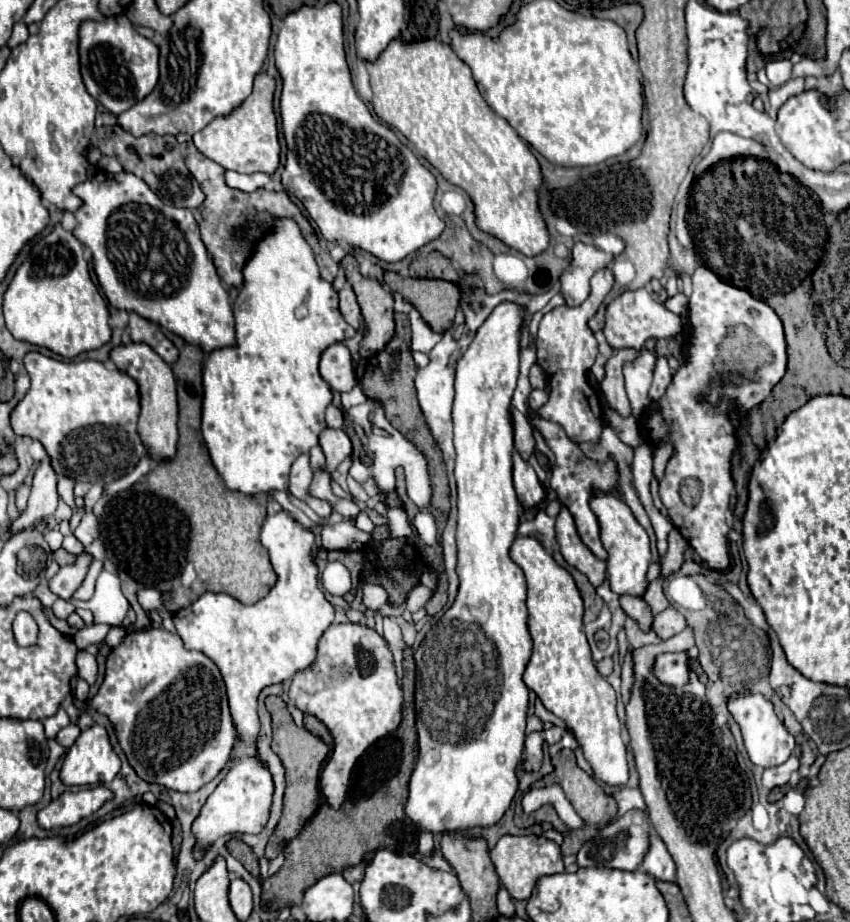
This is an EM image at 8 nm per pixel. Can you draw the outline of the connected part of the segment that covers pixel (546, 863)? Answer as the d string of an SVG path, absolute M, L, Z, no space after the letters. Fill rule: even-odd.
M505 834L497 842L497 846L489 852L489 856L491 856L491 862L495 864L495 870L499 874L501 884L507 888L507 892L515 900L529 900L531 890L533 890L533 886L537 884L539 878L564 871L560 846L551 840L546 840L544 842L544 852L539 852L539 844L533 838Z

